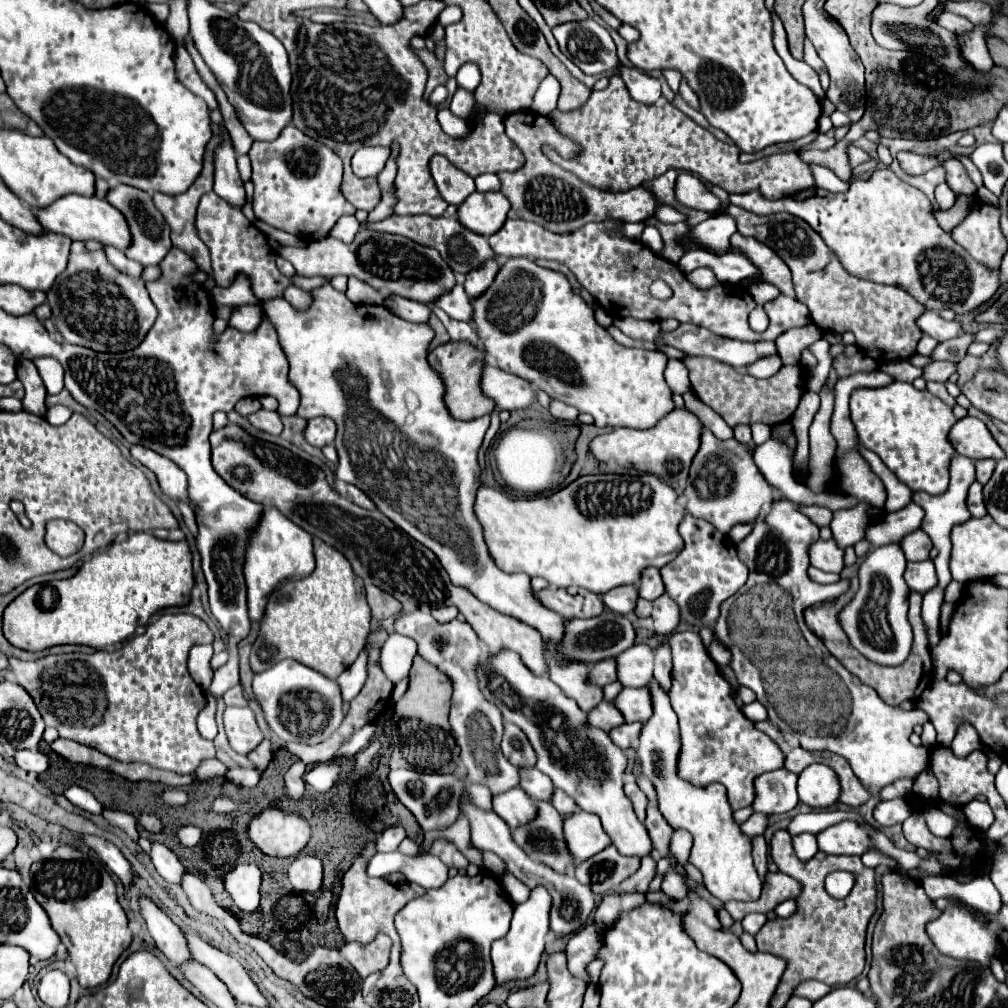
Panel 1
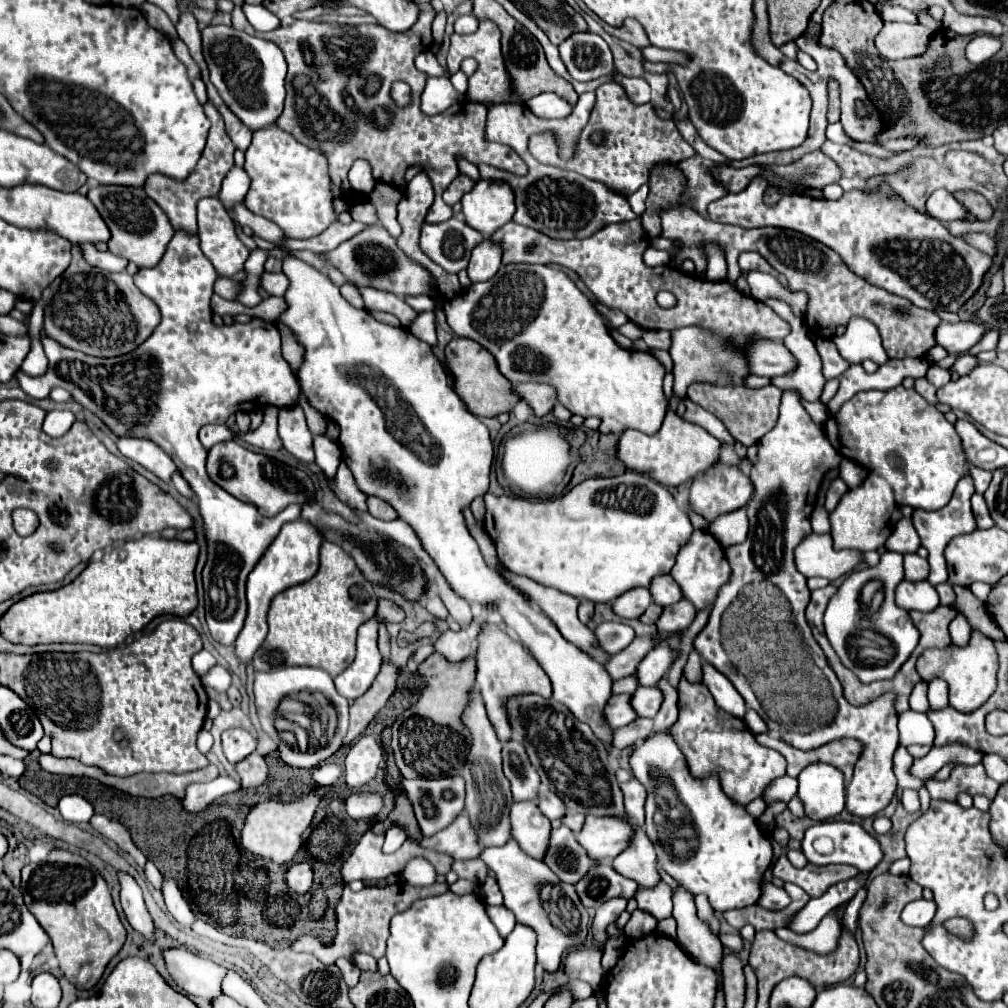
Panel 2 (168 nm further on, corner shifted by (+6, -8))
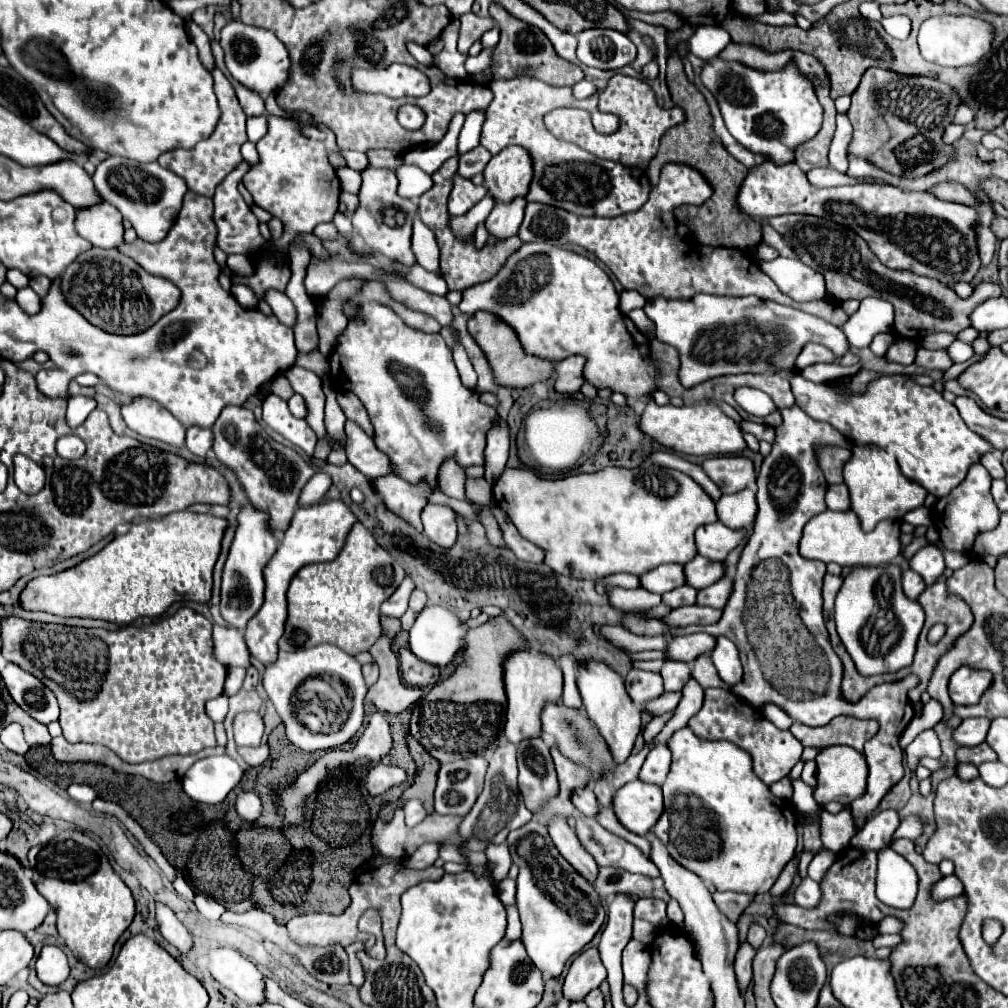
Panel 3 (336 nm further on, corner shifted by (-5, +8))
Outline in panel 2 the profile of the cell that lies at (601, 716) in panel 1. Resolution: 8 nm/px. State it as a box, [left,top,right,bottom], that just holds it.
[604,694,636,730]

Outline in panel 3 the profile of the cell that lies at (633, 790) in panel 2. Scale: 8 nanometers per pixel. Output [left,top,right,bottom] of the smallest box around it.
[639,744,671,784]

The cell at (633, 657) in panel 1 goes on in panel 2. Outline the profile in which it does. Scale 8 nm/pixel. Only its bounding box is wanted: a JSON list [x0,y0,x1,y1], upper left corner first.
[638,646,674,686]

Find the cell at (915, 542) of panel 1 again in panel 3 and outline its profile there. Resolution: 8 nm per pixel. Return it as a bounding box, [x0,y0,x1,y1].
[909,544,945,586]

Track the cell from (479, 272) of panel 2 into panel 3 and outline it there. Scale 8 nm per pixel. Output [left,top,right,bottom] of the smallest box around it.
[487,198,527,240]

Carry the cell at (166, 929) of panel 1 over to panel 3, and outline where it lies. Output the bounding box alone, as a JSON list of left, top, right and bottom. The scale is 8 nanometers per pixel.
[209,948,267,1006]

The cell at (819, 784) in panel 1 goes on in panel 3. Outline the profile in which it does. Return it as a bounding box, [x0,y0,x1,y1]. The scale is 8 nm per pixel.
[815,746,867,808]

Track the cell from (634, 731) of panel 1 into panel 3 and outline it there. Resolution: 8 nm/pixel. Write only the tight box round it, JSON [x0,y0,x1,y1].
[645,692,681,716]

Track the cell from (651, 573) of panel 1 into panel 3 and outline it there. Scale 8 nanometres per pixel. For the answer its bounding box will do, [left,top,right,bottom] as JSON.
[685,556,727,588]

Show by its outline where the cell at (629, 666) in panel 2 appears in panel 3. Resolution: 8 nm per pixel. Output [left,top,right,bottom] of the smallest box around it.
[663,606,721,626]

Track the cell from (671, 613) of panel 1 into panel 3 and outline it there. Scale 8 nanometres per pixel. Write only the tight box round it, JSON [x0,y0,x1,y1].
[697,572,733,608]

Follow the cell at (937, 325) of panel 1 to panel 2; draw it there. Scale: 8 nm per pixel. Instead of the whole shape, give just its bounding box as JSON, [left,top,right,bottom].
[934,322,986,354]

